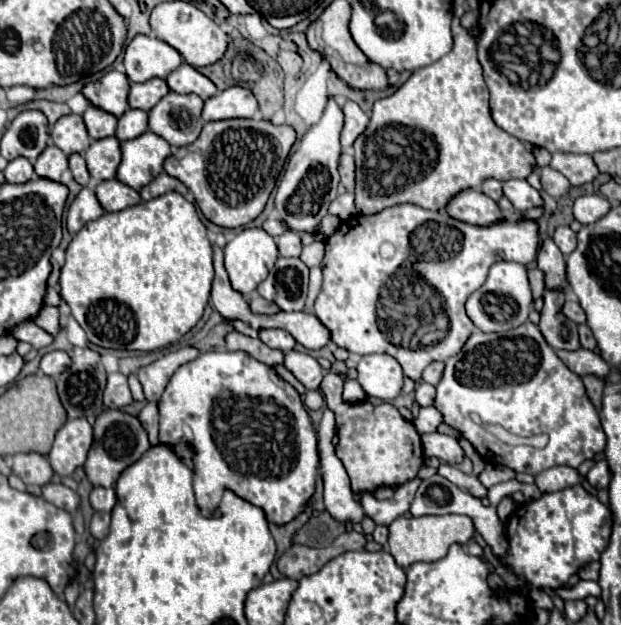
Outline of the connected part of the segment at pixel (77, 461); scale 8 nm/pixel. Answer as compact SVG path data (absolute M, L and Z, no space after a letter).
M84 417L66 421L56 433L56 441L48 453L48 461L58 475L72 475L74 469L86 461L90 445L92 425Z

